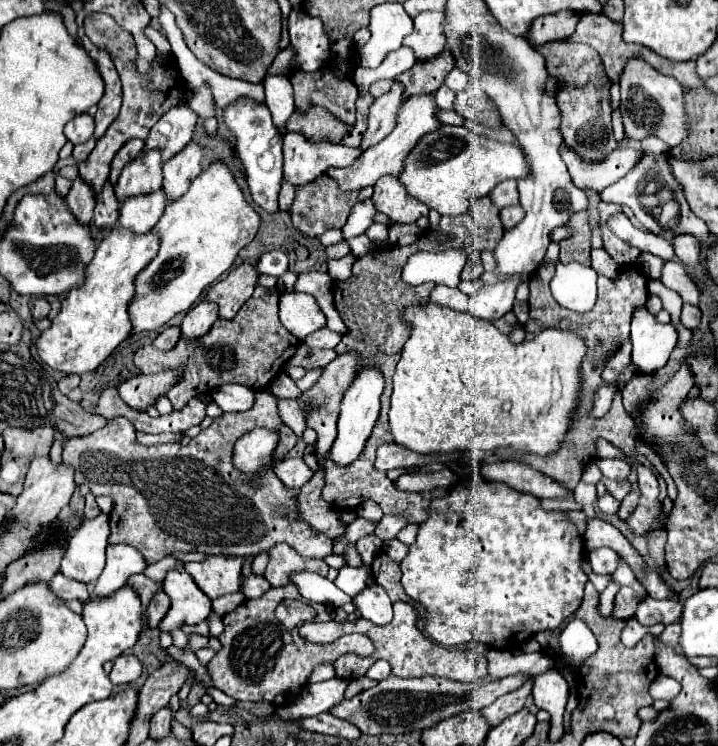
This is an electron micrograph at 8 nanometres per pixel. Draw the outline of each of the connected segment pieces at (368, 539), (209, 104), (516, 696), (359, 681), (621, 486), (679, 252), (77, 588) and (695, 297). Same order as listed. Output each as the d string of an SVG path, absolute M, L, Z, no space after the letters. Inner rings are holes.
M374 534L364 536L364 538L360 538L356 542L356 550L358 550L358 554L362 556L362 560L366 564L370 564L376 558L376 554L380 552L380 548L382 548L382 540L378 536L374 536Z
M202 84L200 88L194 88L188 104L202 120L212 118L216 114L216 102L214 102L214 96L212 96L212 90L210 90L208 84Z
M528 678L518 690L512 690L512 692L508 692L508 694L500 696L498 700L494 700L490 706L482 708L480 712L482 712L482 716L488 720L488 724L490 724L490 726L496 726L496 724L500 724L506 716L510 716L512 712L518 712L518 710L524 706L528 694L532 692L532 682L534 682L534 680Z
M356 678L356 680L350 680L350 684L348 684L348 688L346 688L346 698L352 698L352 696L356 696L358 692L364 692L364 690L368 690L368 688L372 688L372 686L376 686L378 682L376 680L372 680L372 678Z
M602 478L602 482L606 484L606 488L612 492L612 496L614 496L618 502L622 502L622 500L630 494L630 490L632 490L632 484L630 484L628 480L612 482L612 480L604 480L604 478Z
M676 236L674 252L684 266L700 266L700 244L692 236Z
M58 572L58 574L52 578L50 590L52 590L58 598L62 598L62 600L72 600L72 598L76 598L76 600L88 600L88 598L90 598L86 584L80 584L80 582L76 582L76 580L68 580L68 578L64 578L62 572Z
M664 262L660 282L666 288L676 290L682 296L684 302L694 304L694 306L700 304L700 290L694 284L694 280L686 274L686 270L684 270L684 266L680 262Z

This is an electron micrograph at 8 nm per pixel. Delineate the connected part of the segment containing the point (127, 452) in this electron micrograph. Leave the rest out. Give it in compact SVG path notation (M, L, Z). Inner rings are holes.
M258 390L254 406L246 412L224 412L214 420L212 426L202 430L192 444L158 444L142 446L136 440L136 430L128 418L114 418L108 424L88 436L68 438L64 444L62 458L76 468L76 484L86 484L94 496L106 494L114 500L110 512L110 538L108 544L128 544L140 550L148 564L166 558L170 552L204 552L222 556L256 556L262 550L272 548L278 542L288 542L298 554L306 558L324 560L332 552L332 540L314 534L306 522L296 520L294 498L274 474L274 466L296 446L296 434L288 428L278 414L278 398L270 390ZM254 428L268 428L278 434L278 444L272 454L272 462L264 466L258 476L258 484L248 478L242 470L234 468L232 452L240 436Z

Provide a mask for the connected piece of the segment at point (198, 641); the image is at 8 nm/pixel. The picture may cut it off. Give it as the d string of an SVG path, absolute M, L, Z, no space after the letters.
M192 636L188 646L190 646L192 652L198 652L202 648L212 648L214 652L218 652L222 648L222 644L216 638L212 638L212 636Z

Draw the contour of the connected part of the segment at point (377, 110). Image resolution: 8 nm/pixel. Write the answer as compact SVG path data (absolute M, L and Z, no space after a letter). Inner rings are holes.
M394 82L392 90L388 94L380 96L372 104L372 108L370 108L370 124L368 124L368 130L366 130L364 140L360 144L362 150L366 150L372 144L380 142L382 138L386 138L396 128L398 110L400 110L400 106L402 106L404 100L406 100L406 96L404 96L404 84Z

